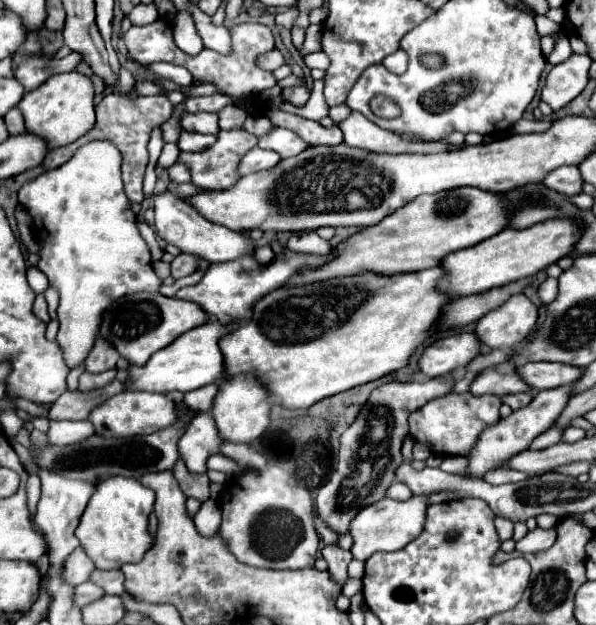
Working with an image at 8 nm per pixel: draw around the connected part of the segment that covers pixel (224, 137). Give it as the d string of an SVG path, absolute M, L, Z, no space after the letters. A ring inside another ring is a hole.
M236 129L236 131L220 131L218 133L218 141L200 153L180 153L178 155L178 163L184 163L192 175L192 183L198 189L230 189L236 181L238 181L238 173L236 173L236 165L240 161L240 157L248 151L256 147L256 137L244 129Z

